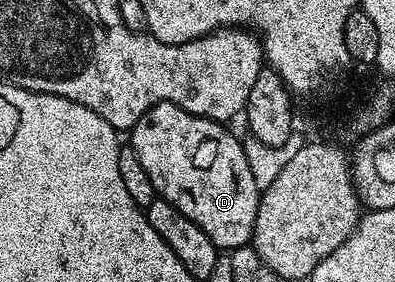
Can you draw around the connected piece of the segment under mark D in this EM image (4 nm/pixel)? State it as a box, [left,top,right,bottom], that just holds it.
[128,102,260,252]

